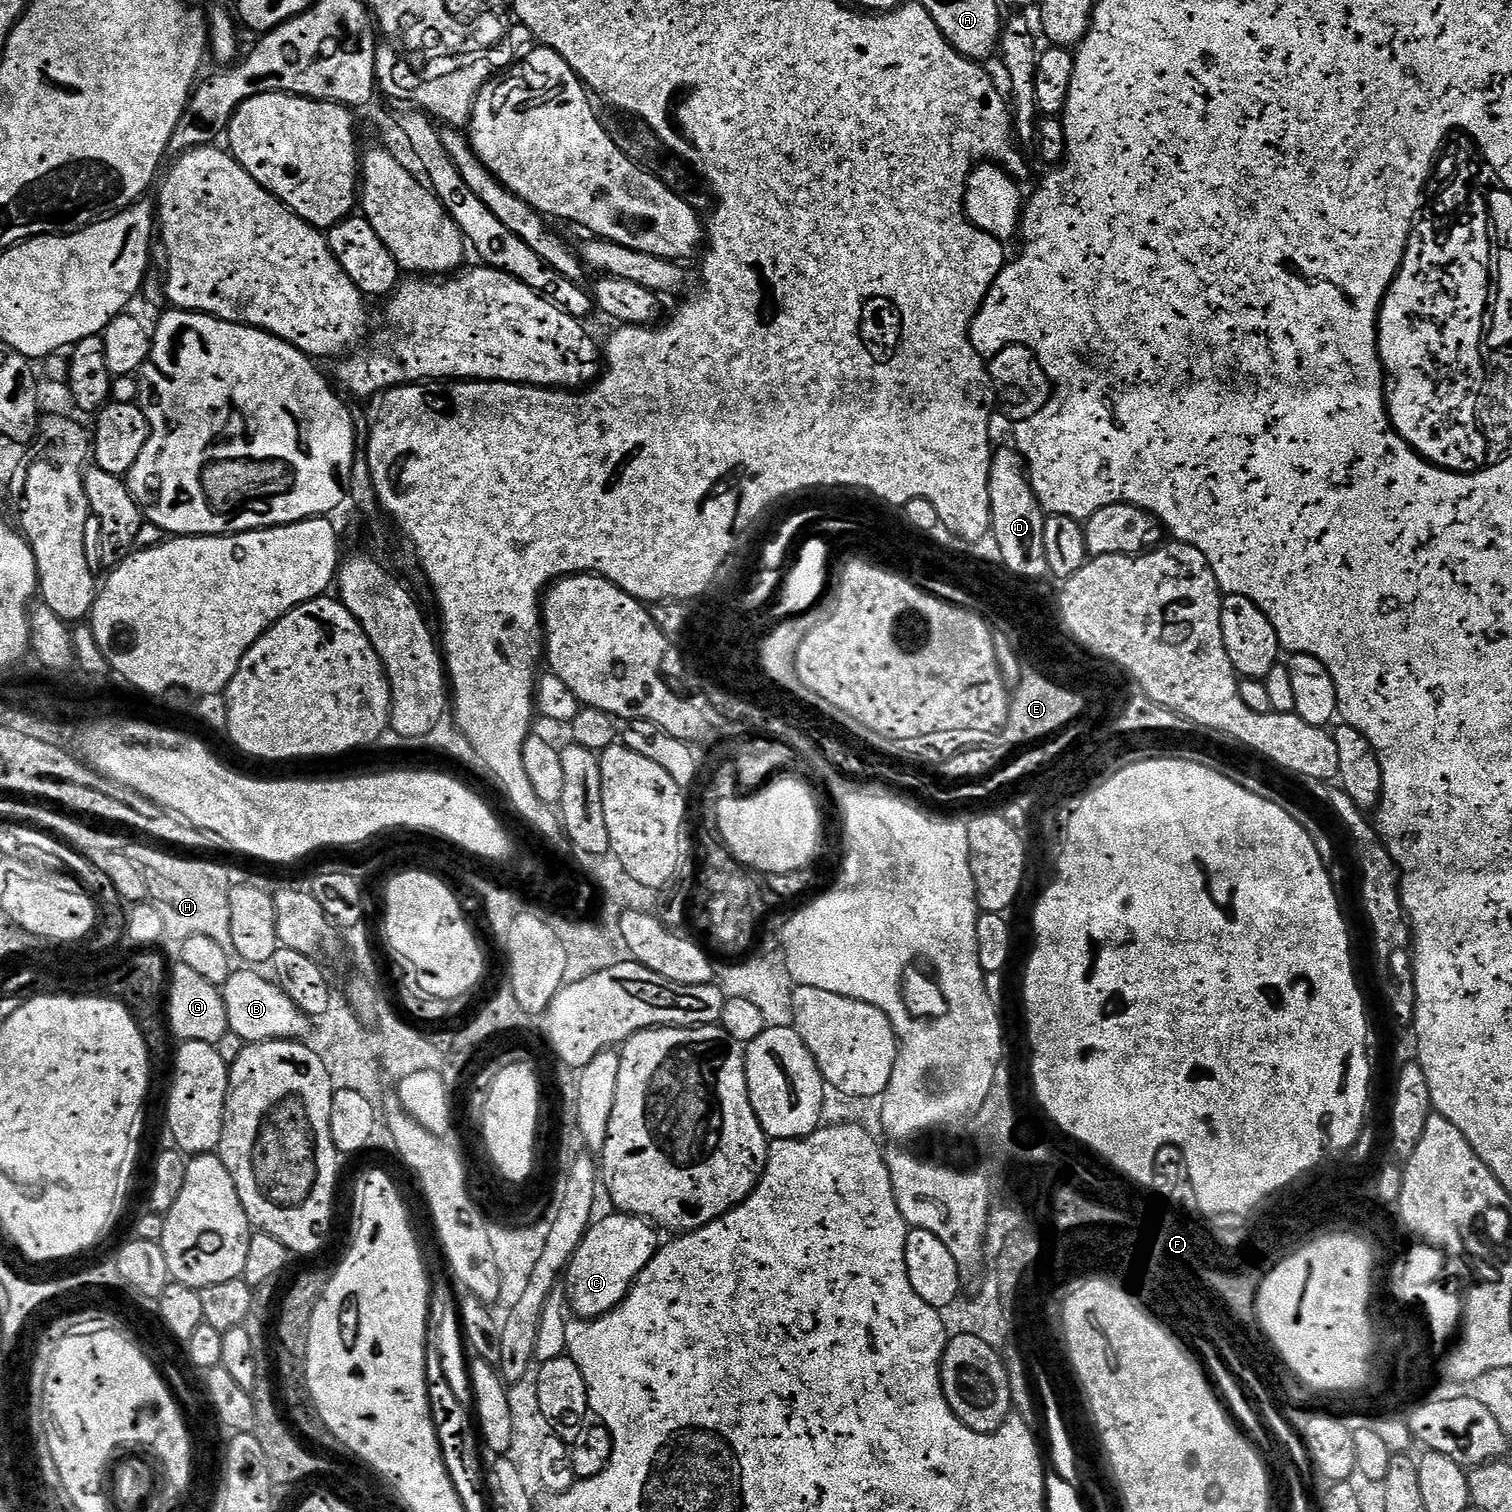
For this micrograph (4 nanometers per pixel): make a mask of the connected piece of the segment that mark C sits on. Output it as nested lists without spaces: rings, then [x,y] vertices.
[[[619,1210],[611,1214],[613,1216],[604,1216],[601,1220],[599,1217],[589,1227],[578,1250],[574,1250],[562,1282],[566,1289],[567,1307],[573,1313],[576,1311],[577,1317],[586,1320],[594,1320],[617,1308],[628,1297],[632,1283],[662,1246],[661,1233],[643,1216],[632,1216]]]

